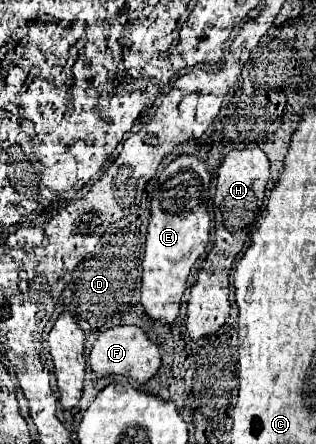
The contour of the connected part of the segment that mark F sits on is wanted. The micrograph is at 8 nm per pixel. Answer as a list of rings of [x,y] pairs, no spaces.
[[[121,324],[97,336],[93,350],[89,354],[89,364],[97,378],[107,376],[107,374],[127,374],[139,384],[145,384],[157,372],[161,364],[161,356],[159,356],[159,346],[147,336],[143,328],[133,326],[133,324]]]

